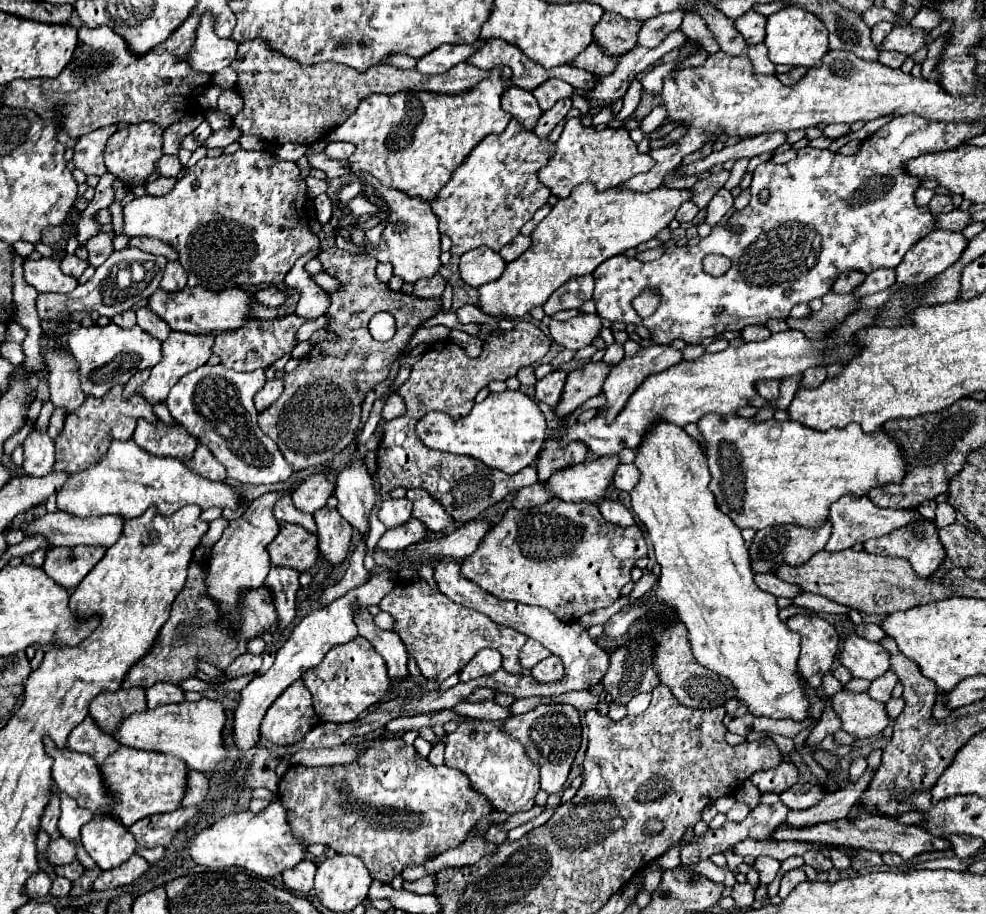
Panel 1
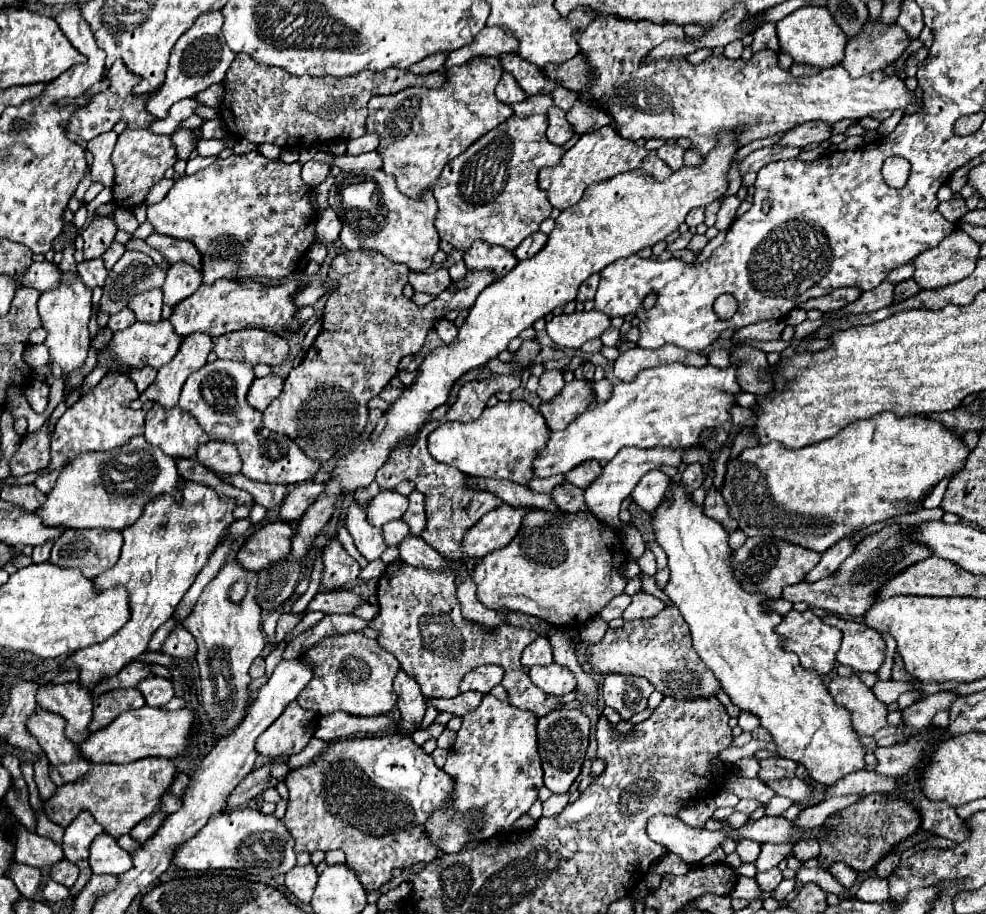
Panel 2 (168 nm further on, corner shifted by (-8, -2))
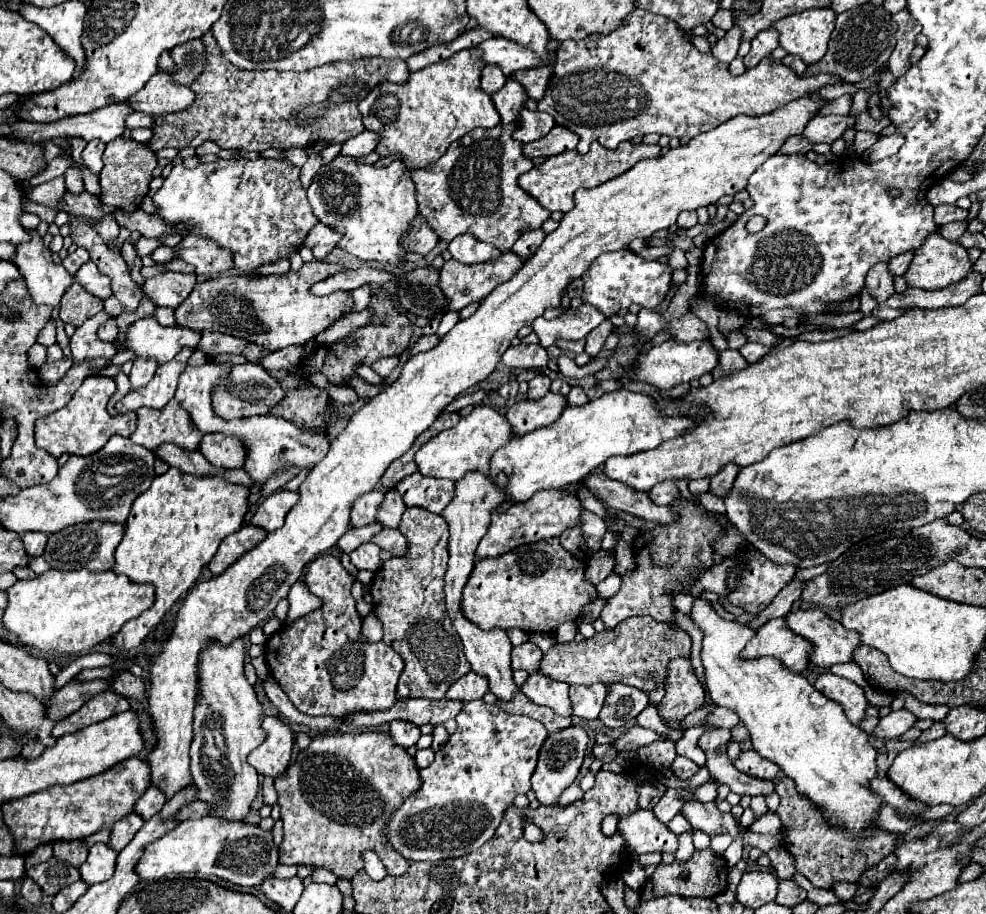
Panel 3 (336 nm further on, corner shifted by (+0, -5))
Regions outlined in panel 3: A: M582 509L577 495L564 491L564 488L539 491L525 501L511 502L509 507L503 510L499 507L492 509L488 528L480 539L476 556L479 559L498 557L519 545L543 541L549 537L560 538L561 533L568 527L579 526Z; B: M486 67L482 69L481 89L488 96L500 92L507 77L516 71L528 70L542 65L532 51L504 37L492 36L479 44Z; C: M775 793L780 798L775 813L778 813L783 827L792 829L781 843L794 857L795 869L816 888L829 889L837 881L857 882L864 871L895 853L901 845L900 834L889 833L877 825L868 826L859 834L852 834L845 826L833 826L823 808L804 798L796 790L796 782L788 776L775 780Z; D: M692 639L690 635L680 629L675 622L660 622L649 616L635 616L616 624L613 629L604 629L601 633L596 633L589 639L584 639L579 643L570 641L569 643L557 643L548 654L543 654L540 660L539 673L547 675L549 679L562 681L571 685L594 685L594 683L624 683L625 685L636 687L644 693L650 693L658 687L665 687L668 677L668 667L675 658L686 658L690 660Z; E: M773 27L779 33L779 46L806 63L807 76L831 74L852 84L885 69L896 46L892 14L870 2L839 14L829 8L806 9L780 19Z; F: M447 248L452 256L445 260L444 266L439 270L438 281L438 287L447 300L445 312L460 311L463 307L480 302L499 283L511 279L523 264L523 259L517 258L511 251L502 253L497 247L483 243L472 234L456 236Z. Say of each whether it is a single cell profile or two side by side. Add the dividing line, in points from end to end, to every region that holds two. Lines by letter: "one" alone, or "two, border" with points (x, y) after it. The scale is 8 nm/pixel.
A: one
B: two, border (487, 64), (495, 64), (506, 77)
C: one
D: one
E: two, border (837, 14), (826, 52), (819, 60), (808, 66)
F: two, border (503, 253), (493, 261), (472, 264), (465, 264), (451, 258)

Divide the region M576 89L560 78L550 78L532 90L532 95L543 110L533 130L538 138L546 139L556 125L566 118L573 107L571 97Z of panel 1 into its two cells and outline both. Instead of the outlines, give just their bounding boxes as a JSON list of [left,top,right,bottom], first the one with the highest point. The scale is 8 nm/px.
[[532,78,576,111],[533,98,572,139]]

